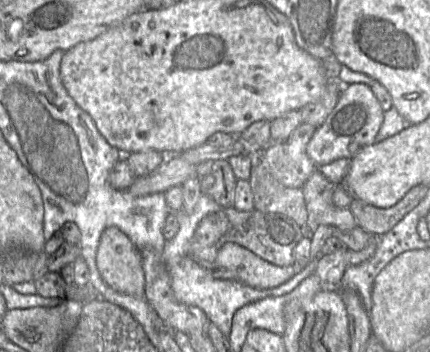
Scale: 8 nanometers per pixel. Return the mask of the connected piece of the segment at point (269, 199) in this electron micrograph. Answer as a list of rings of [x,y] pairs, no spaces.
[[[258,161],[253,167],[249,182],[256,210],[283,214],[303,230],[307,230],[308,212],[301,188],[283,186]]]

